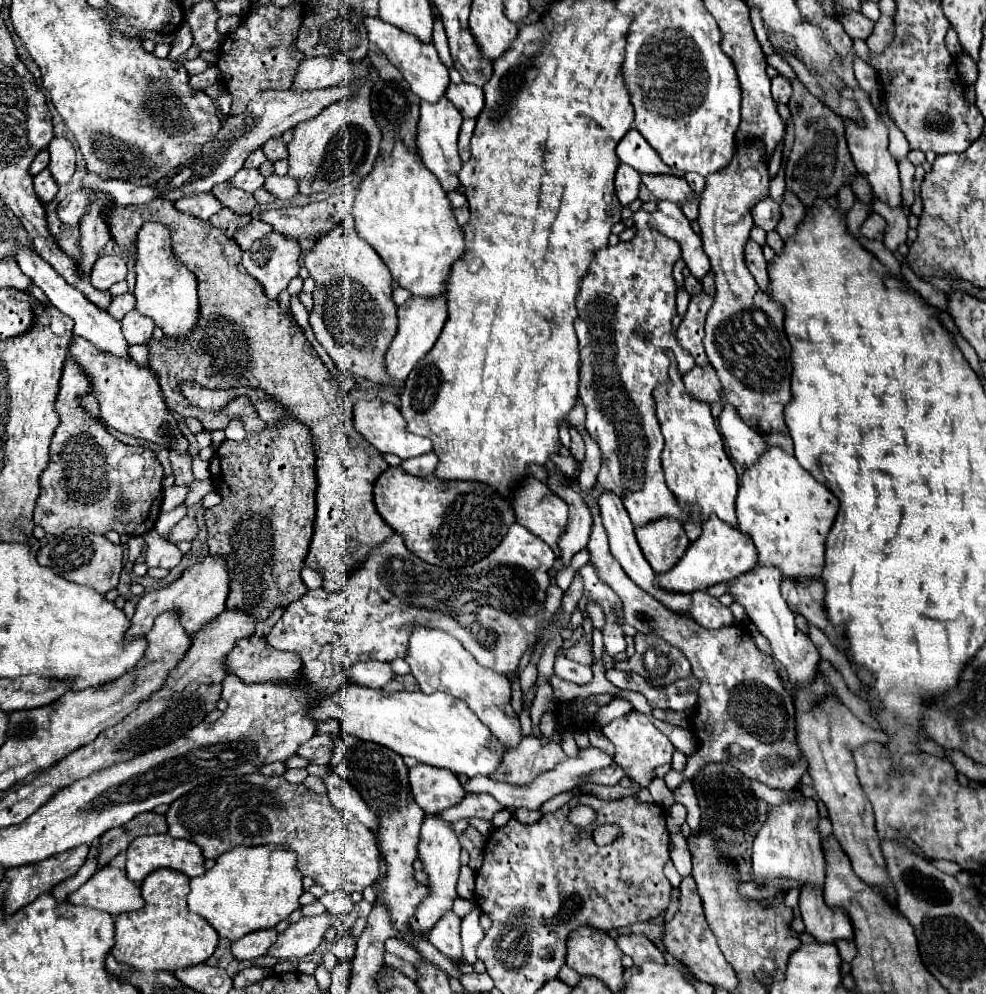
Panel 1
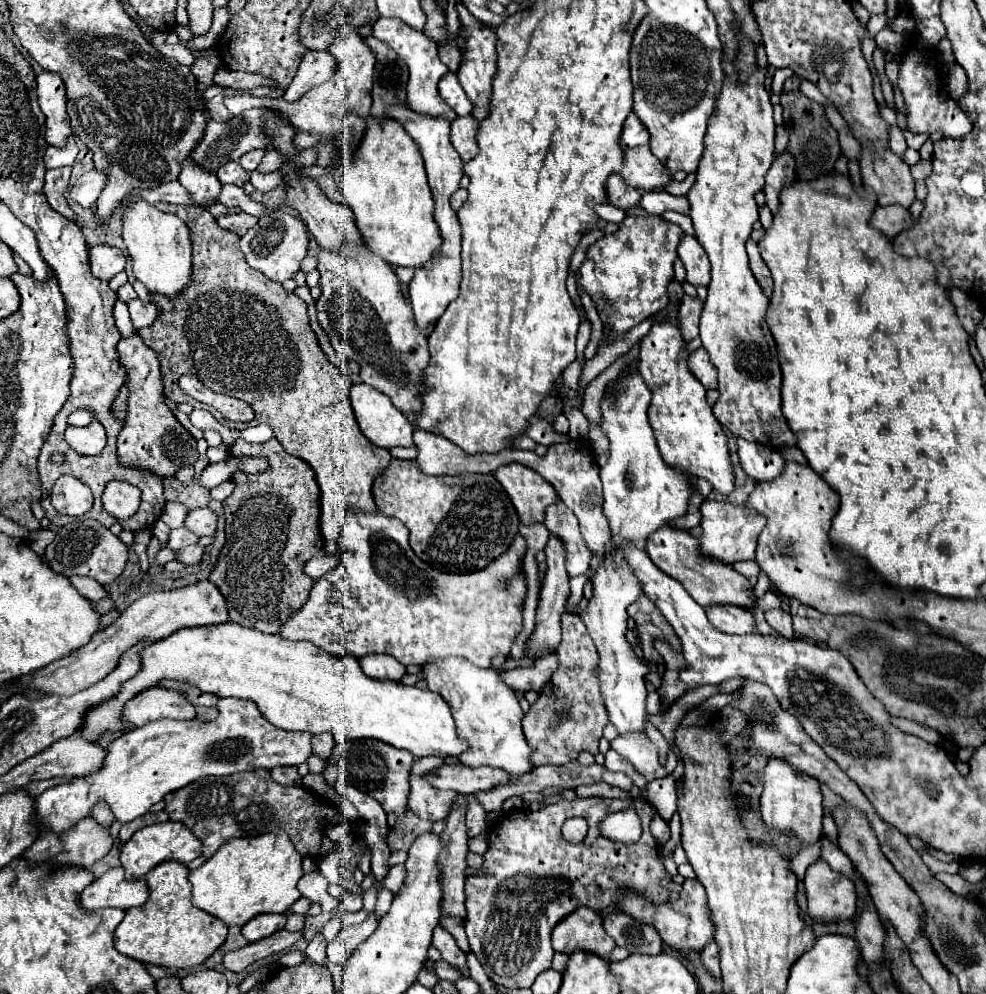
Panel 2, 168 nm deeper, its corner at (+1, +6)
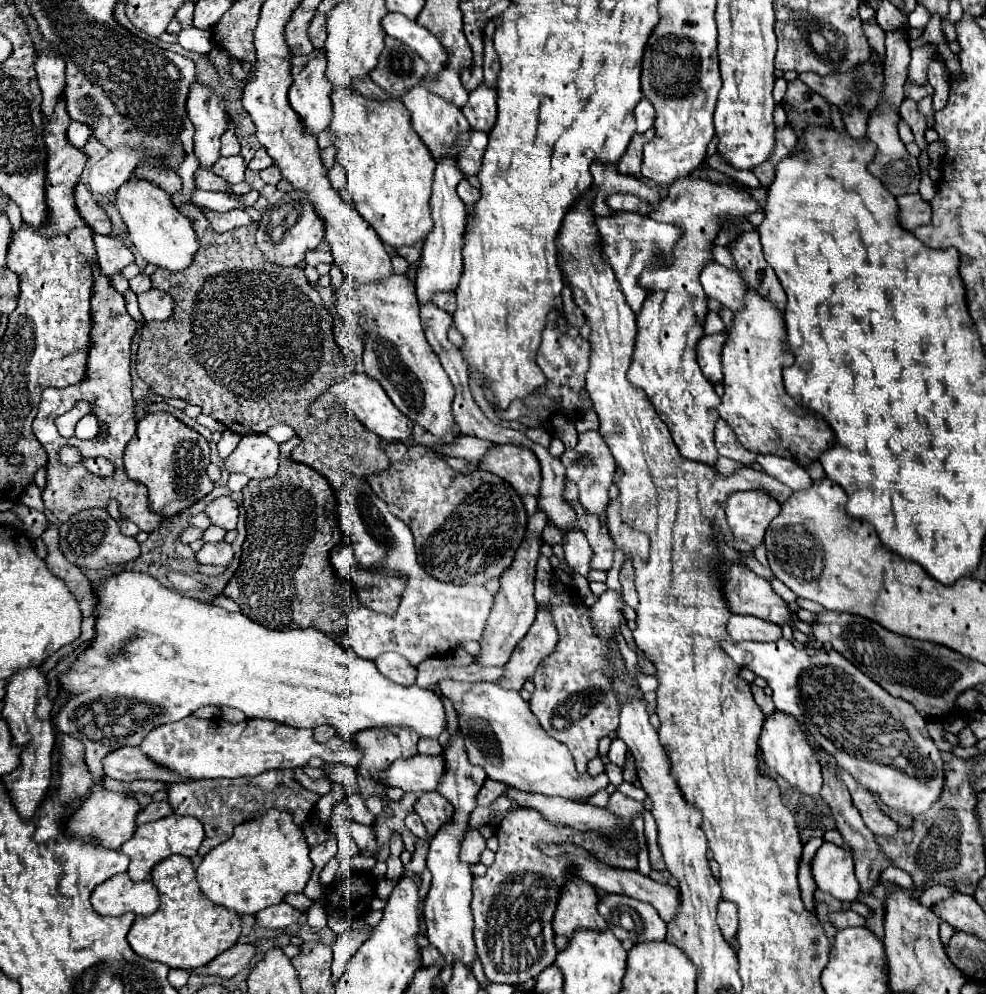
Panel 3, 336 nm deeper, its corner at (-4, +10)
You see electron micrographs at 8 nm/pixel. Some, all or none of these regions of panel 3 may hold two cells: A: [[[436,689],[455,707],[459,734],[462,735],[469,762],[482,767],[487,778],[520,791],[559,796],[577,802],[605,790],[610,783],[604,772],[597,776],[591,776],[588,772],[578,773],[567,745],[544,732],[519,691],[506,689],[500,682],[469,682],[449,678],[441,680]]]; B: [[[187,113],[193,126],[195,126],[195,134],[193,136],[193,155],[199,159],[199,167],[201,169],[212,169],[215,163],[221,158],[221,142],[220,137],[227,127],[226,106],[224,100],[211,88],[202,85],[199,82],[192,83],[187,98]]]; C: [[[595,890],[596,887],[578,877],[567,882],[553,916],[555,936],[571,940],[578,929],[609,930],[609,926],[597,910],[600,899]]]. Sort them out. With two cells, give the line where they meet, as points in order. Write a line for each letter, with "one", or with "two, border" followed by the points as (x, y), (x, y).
A: one
B: one
C: one

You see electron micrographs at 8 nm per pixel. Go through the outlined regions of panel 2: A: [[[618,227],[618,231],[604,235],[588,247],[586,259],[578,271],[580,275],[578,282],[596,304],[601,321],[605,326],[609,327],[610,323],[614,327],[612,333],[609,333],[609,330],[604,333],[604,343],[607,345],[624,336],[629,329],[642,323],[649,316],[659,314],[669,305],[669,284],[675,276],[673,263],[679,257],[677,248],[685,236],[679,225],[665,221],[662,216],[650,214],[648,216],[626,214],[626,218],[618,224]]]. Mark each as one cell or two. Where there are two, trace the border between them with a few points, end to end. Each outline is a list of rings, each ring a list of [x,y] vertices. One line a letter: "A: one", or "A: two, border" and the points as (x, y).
A: one

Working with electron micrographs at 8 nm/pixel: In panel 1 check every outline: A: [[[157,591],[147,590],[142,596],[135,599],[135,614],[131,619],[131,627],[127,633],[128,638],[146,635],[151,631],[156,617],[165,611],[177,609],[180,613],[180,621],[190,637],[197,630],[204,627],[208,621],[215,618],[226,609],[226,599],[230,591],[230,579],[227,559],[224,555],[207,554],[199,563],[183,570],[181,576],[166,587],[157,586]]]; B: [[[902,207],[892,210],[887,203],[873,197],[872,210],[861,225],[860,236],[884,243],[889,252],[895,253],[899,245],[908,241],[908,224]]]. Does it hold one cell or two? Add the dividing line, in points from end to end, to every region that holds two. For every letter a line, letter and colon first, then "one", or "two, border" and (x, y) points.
A: one
B: two, border (871, 211), (876, 212), (885, 223), (882, 240)

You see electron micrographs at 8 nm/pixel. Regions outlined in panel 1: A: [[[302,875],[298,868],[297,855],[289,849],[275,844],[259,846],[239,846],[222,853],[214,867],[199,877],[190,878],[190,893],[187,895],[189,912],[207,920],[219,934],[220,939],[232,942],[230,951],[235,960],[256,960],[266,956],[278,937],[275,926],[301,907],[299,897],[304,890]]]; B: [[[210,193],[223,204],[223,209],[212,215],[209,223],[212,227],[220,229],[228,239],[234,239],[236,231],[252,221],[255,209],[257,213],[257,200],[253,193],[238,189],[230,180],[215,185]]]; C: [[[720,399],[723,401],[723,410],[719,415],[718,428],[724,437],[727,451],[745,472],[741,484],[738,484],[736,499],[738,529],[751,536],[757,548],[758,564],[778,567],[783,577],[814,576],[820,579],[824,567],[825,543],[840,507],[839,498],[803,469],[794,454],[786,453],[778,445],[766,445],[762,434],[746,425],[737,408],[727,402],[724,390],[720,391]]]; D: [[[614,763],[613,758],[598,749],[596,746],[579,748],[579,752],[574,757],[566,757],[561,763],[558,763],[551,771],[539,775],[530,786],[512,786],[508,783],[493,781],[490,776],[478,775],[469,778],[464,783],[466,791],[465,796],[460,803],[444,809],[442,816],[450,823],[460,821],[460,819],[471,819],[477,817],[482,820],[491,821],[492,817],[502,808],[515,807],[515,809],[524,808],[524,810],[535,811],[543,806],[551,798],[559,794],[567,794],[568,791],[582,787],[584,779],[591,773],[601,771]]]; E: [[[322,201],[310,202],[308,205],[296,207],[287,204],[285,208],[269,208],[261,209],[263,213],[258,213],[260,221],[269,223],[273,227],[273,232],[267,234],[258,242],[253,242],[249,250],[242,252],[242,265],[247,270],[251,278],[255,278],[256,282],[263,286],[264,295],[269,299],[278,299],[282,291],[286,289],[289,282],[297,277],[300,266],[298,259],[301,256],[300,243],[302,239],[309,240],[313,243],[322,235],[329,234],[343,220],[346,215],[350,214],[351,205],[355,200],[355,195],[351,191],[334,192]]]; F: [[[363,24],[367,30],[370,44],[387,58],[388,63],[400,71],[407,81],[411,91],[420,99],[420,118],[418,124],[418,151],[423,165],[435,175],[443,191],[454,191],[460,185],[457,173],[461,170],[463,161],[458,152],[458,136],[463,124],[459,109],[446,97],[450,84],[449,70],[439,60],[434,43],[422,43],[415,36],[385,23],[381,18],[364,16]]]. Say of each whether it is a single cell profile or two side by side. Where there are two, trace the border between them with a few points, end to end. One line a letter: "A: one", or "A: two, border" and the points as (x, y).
A: two, border (273, 928), (259, 929), (247, 933), (232, 942)
B: two, border (223, 208), (226, 207), (237, 214), (252, 216)
C: two, border (766, 445), (756, 461), (744, 469)
D: two, border (466, 792), (485, 792), (490, 794), (502, 807)
E: two, border (274, 230), (286, 236), (298, 242)
F: two, border (445, 94), (434, 101), (421, 100)

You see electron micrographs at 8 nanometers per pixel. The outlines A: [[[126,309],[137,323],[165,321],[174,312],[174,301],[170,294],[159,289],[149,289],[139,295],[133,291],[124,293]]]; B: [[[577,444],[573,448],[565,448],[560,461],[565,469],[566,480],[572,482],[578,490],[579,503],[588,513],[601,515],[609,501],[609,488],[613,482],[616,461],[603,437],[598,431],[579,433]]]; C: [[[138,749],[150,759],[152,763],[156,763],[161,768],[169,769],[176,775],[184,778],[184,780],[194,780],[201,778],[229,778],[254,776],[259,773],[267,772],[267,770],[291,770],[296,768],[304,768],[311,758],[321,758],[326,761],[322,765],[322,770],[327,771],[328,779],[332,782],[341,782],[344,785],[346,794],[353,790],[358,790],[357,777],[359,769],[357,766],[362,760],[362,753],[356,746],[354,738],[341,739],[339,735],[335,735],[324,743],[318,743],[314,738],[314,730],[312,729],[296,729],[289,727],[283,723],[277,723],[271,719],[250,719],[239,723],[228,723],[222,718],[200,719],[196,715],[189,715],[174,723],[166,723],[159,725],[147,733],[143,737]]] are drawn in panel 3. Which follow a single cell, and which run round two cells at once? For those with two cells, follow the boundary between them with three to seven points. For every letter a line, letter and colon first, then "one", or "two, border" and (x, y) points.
A: two, border (136, 295), (138, 308), (146, 321)
B: one
C: two, border (325, 762), (343, 763), (356, 768)

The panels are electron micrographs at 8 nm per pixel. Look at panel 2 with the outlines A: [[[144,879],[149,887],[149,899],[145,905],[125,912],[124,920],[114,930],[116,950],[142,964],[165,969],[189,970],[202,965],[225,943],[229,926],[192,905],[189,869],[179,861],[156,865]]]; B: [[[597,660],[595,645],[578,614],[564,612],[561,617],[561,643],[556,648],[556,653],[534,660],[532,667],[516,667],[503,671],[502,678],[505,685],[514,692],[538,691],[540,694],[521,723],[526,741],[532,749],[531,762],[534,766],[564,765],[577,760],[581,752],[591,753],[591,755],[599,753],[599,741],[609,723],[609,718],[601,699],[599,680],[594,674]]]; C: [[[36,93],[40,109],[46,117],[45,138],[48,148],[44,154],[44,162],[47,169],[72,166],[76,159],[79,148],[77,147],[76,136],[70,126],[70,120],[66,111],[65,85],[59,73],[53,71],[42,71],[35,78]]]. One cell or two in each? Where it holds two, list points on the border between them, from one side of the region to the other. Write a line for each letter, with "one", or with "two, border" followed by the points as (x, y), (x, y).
A: one
B: two, border (553, 653), (557, 659), (557, 666), (539, 691)
C: two, border (72, 134), (66, 138), (64, 145), (48, 145)

